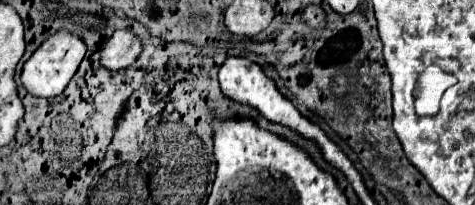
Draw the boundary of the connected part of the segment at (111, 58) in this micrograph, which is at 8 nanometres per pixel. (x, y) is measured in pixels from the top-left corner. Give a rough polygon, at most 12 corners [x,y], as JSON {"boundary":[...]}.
{"boundary":[[115,30],[101,52],[109,70],[127,68],[141,52],[129,30]]}

